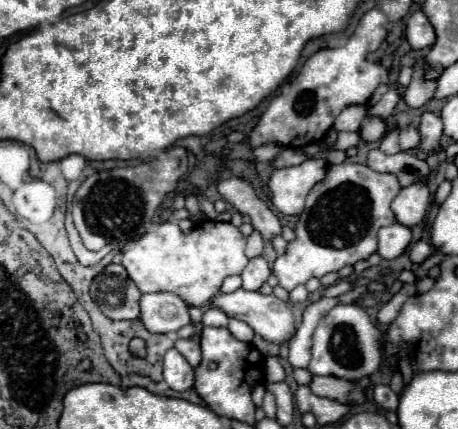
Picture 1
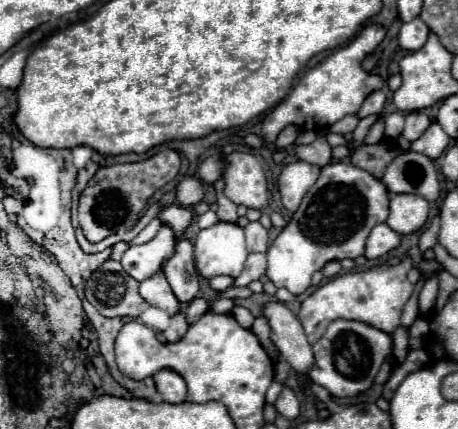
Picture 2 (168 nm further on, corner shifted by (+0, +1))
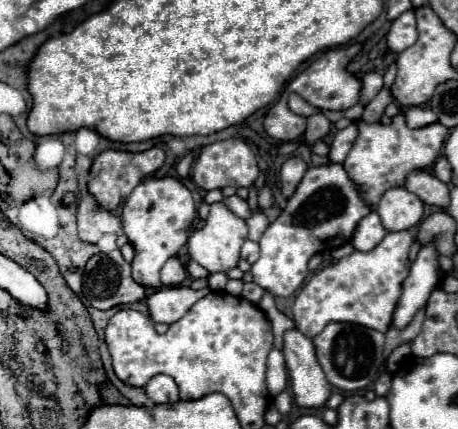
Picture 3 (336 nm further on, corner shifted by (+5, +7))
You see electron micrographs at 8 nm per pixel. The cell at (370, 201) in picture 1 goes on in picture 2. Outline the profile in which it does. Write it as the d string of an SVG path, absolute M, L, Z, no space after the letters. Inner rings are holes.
M344 162L324 166L320 178L308 190L288 226L270 246L266 254L266 276L274 282L276 288L282 286L292 294L302 294L310 288L312 274L322 270L330 260L358 258L364 254L370 230L388 218L388 204L388 188L370 172Z

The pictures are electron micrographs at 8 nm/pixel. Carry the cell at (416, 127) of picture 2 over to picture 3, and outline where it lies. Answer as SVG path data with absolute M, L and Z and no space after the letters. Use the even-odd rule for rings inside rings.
M427 106L407 108L407 110L405 110L405 116L407 116L407 126L409 126L409 128L423 128L423 126L427 126L427 124L437 122L435 112L431 112L431 108L427 108Z

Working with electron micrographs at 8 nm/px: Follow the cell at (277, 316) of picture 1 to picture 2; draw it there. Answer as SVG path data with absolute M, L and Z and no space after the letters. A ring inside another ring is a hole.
M268 302L262 308L262 318L268 320L270 340L280 350L284 360L288 360L296 372L306 376L314 362L314 354L298 318L282 302Z

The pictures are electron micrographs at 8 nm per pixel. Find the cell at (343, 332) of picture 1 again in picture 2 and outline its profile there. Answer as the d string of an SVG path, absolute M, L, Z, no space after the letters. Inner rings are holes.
M338 318L328 326L328 330L312 346L312 350L314 364L308 370L310 380L324 386L332 396L356 396L372 386L374 376L392 350L392 338L366 322Z

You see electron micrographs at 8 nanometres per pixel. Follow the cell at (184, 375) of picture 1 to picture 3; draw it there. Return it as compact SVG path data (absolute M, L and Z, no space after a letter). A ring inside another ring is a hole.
M157 374L153 376L147 386L145 386L147 396L155 402L155 404L173 404L179 400L179 390L177 384L165 376L165 374Z

